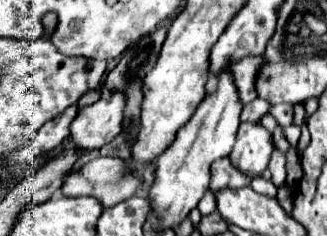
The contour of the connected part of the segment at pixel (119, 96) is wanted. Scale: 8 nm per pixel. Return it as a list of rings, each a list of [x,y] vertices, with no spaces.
[[[115,91],[101,97],[97,103],[79,109],[71,123],[71,137],[79,153],[99,149],[121,133],[125,103],[125,93]]]

